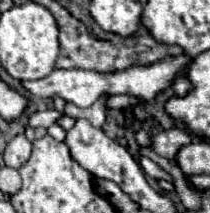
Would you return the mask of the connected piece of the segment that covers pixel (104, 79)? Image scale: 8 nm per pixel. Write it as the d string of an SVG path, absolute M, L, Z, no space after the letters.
M173 56L173 58L163 58L161 62L157 62L153 66L131 66L123 72L113 72L113 74L99 74L99 72L91 72L91 70L59 70L59 68L55 68L49 76L39 78L39 80L31 80L31 82L21 82L21 86L37 98L45 100L45 98L61 96L65 102L73 102L79 108L91 106L101 94L131 94L143 102L149 102L151 98L155 98L157 92L169 88L177 74L187 74L187 66L189 66L187 56Z

